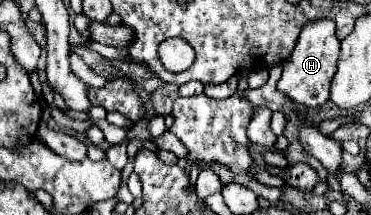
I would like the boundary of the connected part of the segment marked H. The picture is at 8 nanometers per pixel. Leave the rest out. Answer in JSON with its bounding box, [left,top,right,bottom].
[278,20,340,106]

